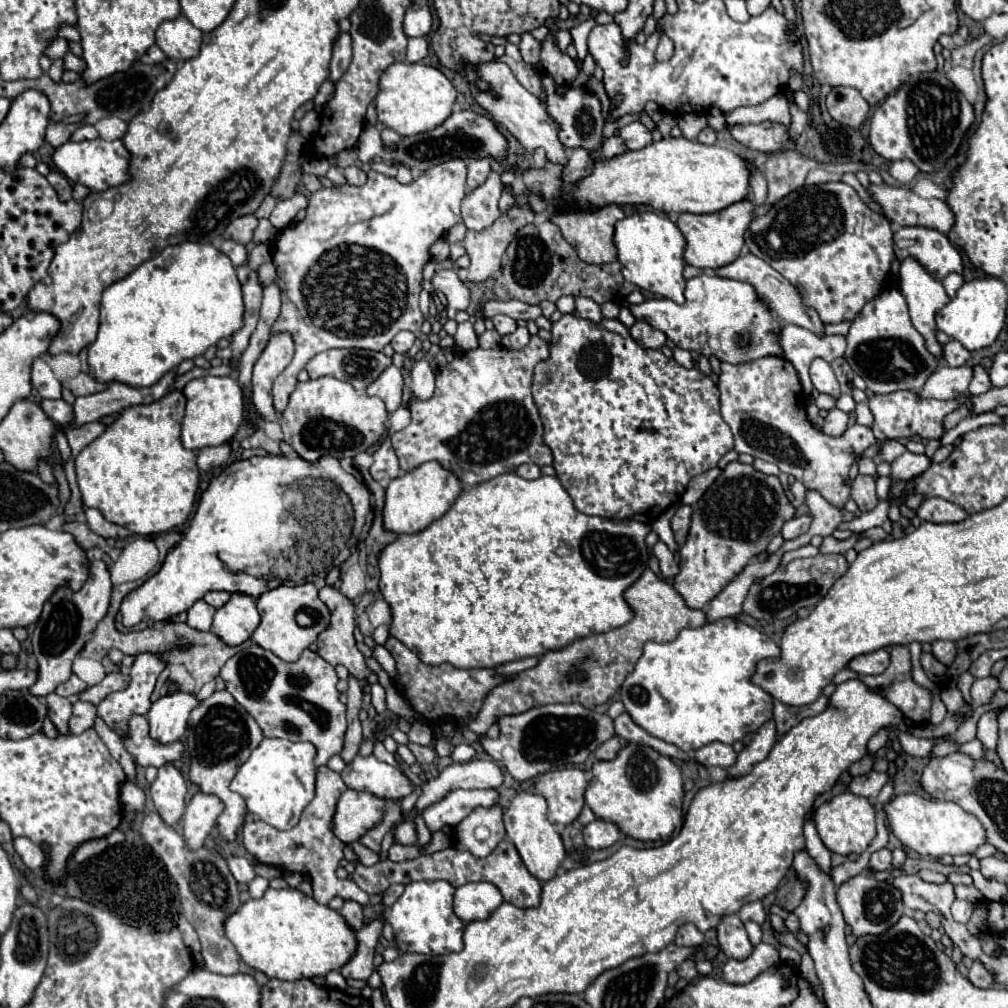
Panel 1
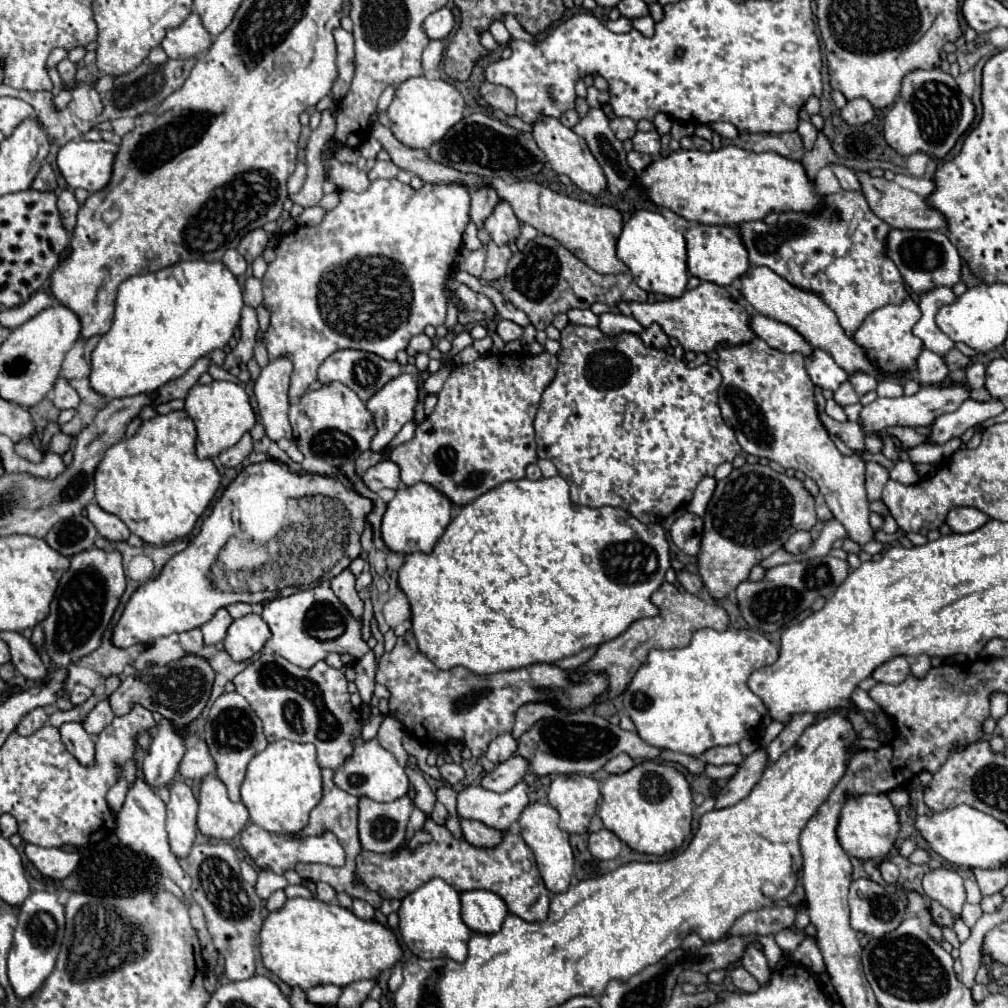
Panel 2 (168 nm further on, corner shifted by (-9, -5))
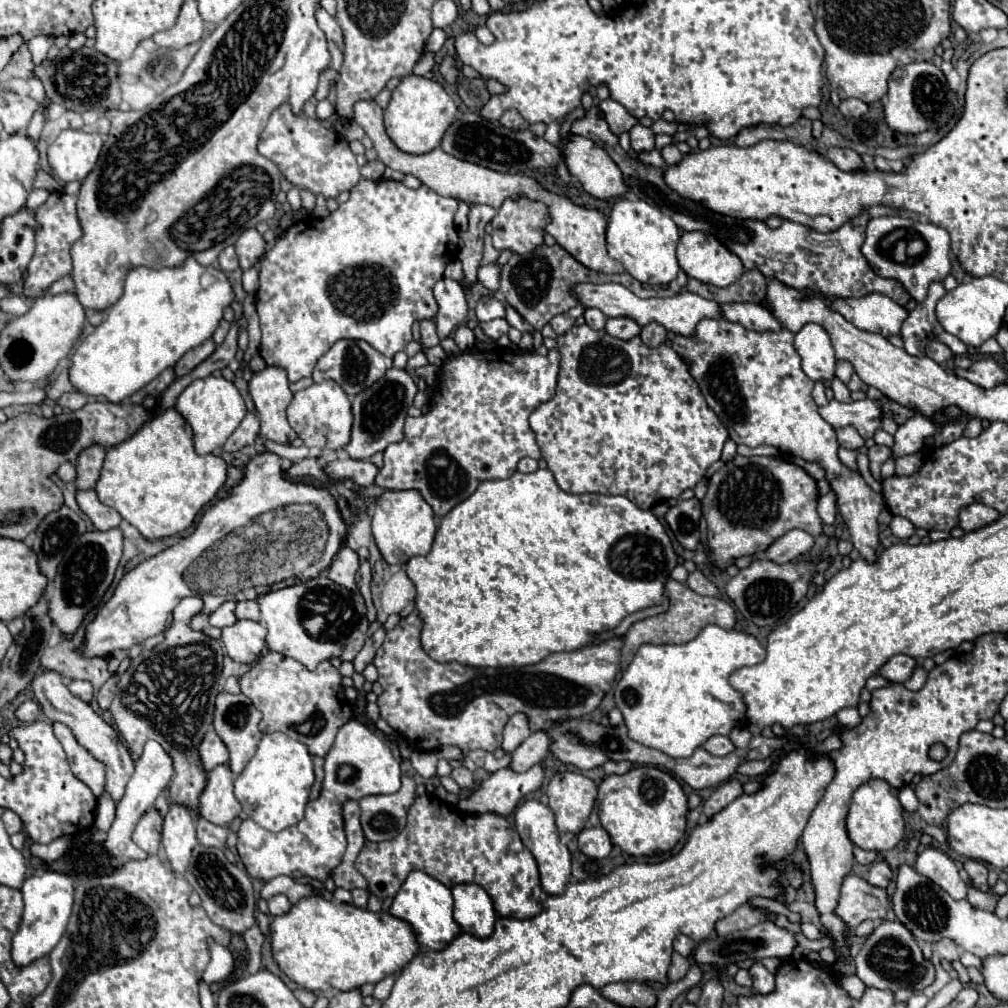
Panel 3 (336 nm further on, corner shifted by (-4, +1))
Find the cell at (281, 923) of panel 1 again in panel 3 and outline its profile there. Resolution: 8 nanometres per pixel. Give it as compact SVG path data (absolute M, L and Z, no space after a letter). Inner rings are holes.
M319 896L303 898L283 916L271 922L271 948L279 968L309 992L329 988L347 992L363 984L377 984L391 974L399 974L419 952L415 932L409 922L387 912L369 912Z

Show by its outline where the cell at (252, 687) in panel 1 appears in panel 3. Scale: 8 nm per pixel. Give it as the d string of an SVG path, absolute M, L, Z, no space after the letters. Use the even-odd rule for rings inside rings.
M269 652L239 678L239 684L241 692L263 714L261 732L285 732L297 742L303 742L311 756L325 756L333 746L337 730L351 720L351 706L343 696L341 674L327 660L311 672L293 658Z

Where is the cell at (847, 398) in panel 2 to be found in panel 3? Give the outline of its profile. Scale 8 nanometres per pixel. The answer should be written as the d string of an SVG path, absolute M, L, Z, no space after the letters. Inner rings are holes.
M839 360L837 362L837 378L841 378L845 384L849 382L849 378L851 378L851 374L853 374L855 370L853 370L853 364L851 362L847 362L847 360Z

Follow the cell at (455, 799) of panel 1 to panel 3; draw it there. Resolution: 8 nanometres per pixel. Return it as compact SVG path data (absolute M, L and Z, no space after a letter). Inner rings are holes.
M533 766L527 772L513 772L511 768L501 768L493 772L481 786L477 786L471 798L459 800L459 808L469 814L493 812L507 816L515 810L517 802L529 792L539 790L543 784L543 768Z

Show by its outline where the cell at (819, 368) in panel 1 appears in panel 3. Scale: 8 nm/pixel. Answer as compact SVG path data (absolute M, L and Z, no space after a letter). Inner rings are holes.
M805 324L795 334L795 350L801 356L803 372L811 380L831 380L835 376L835 352L829 334L819 324Z

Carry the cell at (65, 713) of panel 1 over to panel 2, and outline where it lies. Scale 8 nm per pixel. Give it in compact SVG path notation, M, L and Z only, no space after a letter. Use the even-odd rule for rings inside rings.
M80 722L62 724L60 736L62 736L62 742L66 744L70 754L74 754L82 764L92 764L92 760L94 760L94 740L82 728Z

